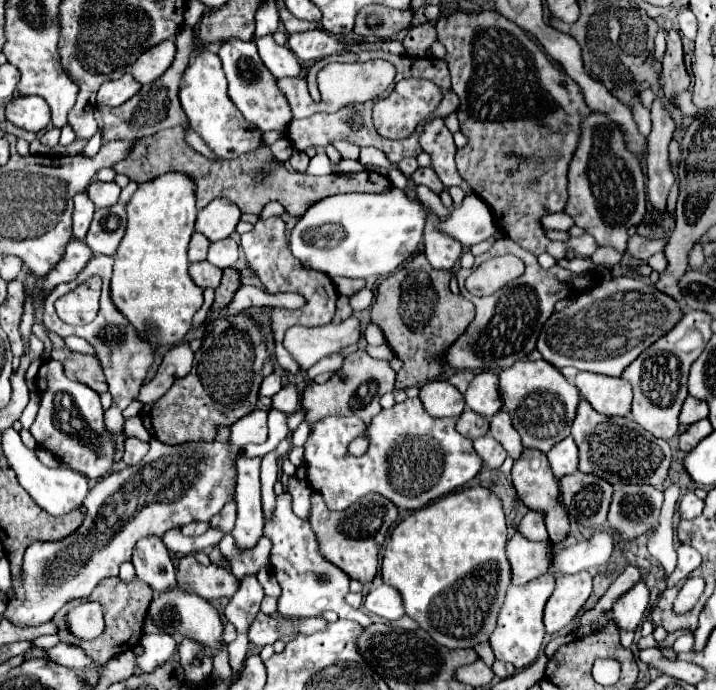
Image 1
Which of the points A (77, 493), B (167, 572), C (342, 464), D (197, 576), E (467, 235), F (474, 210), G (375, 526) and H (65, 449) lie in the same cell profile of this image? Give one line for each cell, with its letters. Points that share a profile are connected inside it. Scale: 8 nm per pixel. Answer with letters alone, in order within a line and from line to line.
A
B
C
D
E F
G
H

